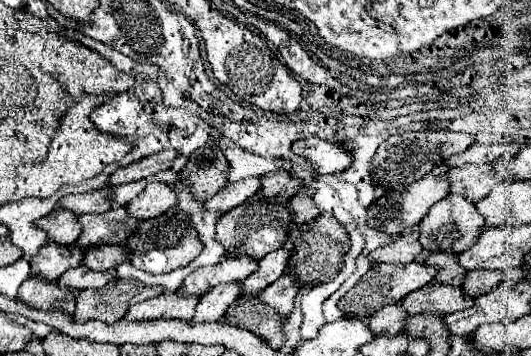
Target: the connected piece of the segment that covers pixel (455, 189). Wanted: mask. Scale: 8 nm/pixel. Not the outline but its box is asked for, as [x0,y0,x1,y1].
[449,163,493,203]

